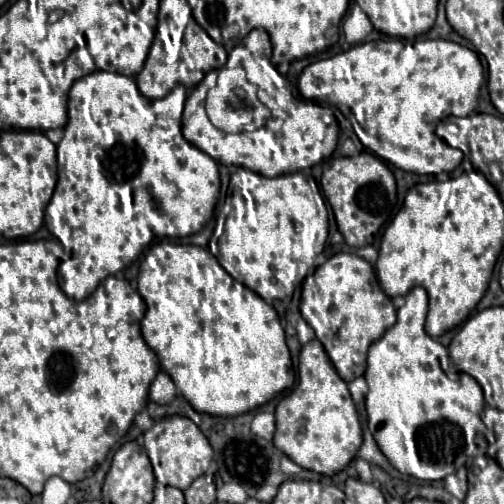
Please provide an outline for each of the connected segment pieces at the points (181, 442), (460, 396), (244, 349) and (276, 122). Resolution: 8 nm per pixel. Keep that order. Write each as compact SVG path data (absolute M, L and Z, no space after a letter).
M184 415L164 417L156 421L148 431L144 431L144 449L153 467L156 482L178 487L182 491L188 489L188 485L196 477L206 473L214 457L214 451L204 433L194 421L190 421Z
M414 287L408 295L406 295L406 303L404 307L398 309L398 321L396 325L392 325L378 341L374 341L368 349L368 369L364 373L366 377L366 383L368 383L368 393L366 395L366 412L367 412L367 424L380 447L380 451L386 455L386 459L404 475L412 475L416 479L422 479L422 481L438 481L438 479L444 479L446 475L450 473L456 473L460 467L466 465L466 461L470 457L474 457L476 453L476 427L482 423L480 421L480 413L484 411L484 395L482 395L482 389L480 385L466 373L460 373L458 379L450 379L446 375L446 371L442 369L442 358L449 356L448 349L442 347L438 341L434 341L430 335L426 335L424 331L424 321L426 321L426 311L428 311L428 295L422 287Z
M168 241L154 243L140 263L138 292L146 301L146 317L150 319L150 323L142 323L144 341L158 355L162 369L176 383L178 394L196 411L218 417L236 417L264 405L268 399L294 385L296 371L274 307L242 283L234 281L208 248Z
M254 29L228 54L226 62L226 66L246 69L246 79L256 85L258 101L272 111L272 117L266 121L264 127L252 133L234 135L216 129L204 111L204 95L208 91L208 81L204 79L190 91L186 99L182 115L182 133L192 145L196 145L222 165L240 165L260 175L276 177L282 173L310 169L312 165L330 160L337 147L339 126L328 106L304 99L298 101L294 97L292 85L271 63L270 55L272 45L268 33L264 29Z

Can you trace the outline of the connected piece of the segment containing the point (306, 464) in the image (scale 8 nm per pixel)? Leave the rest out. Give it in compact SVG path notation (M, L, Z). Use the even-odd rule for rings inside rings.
M312 339L302 347L298 385L276 405L274 445L300 467L320 475L342 471L362 445L362 429L348 387L336 373L318 339Z

